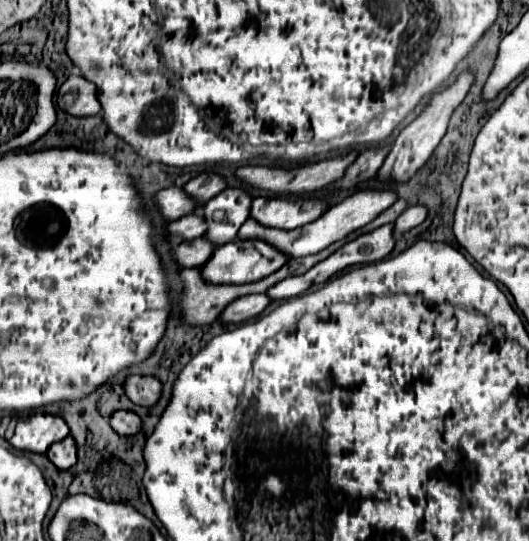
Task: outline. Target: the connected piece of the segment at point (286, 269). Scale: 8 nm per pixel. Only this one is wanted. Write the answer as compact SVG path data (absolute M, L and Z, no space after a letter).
M399 199L399 201L395 201L395 205L391 205L387 211L383 211L383 213L381 213L377 219L373 219L369 225L365 225L365 227L361 227L361 229L349 233L347 237L343 237L341 241L329 245L329 247L323 249L321 253L315 253L315 255L303 257L303 259L291 259L287 265L283 265L283 269L279 269L279 271L275 271L275 273L271 273L271 275L267 275L267 277L263 277L263 279L259 279L259 281L253 281L253 283L245 283L245 285L215 285L215 283L207 283L207 281L201 277L201 267L183 269L183 271L181 271L181 279L183 279L183 283L185 283L185 291L183 291L183 301L181 301L181 313L183 313L185 321L197 321L199 325L201 325L201 323L203 323L203 325L205 325L205 323L213 323L215 319L219 319L219 315L223 313L223 309L225 309L231 301L235 301L237 297L241 297L241 295L251 295L251 293L265 293L269 287L273 287L275 283L283 281L285 277L295 275L295 273L305 273L305 271L311 269L315 263L327 259L333 251L337 251L337 249L343 247L345 243L353 241L355 237L363 235L365 231L373 231L373 229L377 229L381 223L393 223L405 209L407 209L407 201L405 201L405 199Z

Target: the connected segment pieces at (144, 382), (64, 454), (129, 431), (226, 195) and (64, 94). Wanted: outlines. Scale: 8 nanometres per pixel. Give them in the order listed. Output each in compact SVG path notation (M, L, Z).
M131 375L123 383L127 397L143 407L153 407L161 399L163 385L155 377L141 377L141 375Z
M65 437L65 441L57 441L57 445L51 445L47 449L47 457L57 469L63 469L63 471L71 469L77 463L75 441L71 437Z
M115 411L111 415L111 427L119 433L119 435L137 435L143 427L141 417L133 411Z
M229 187L217 197L209 199L203 207L207 221L207 233L215 245L229 243L237 237L239 227L249 217L251 211L251 193L241 187Z
M79 71L71 73L71 77L61 85L57 93L57 105L75 117L89 117L101 111L95 85L87 81Z

